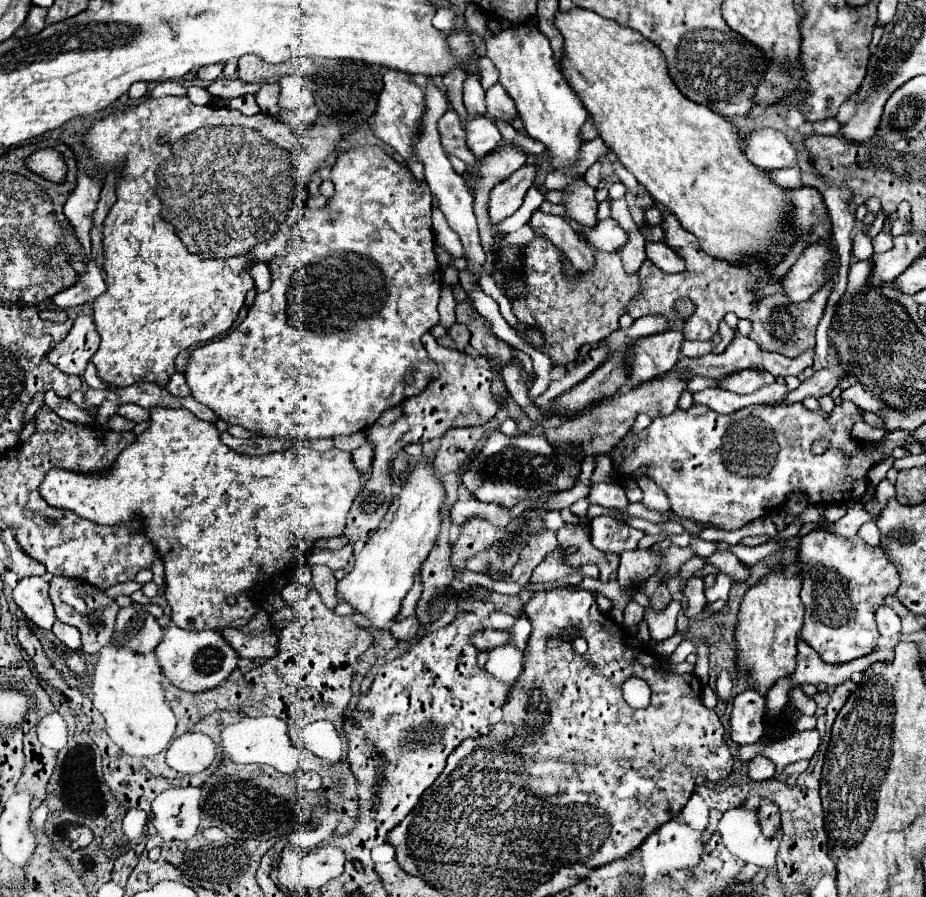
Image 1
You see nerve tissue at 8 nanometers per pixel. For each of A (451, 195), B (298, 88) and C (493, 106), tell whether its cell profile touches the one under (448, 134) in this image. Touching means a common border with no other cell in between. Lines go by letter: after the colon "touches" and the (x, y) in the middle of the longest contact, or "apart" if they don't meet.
A: touches (439, 134)
B: apart
C: apart

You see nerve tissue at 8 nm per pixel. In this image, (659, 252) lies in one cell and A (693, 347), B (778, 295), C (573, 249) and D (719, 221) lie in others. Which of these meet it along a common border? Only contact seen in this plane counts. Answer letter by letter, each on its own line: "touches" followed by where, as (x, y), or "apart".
A: apart
B: touches (676, 254)
C: apart
D: apart

